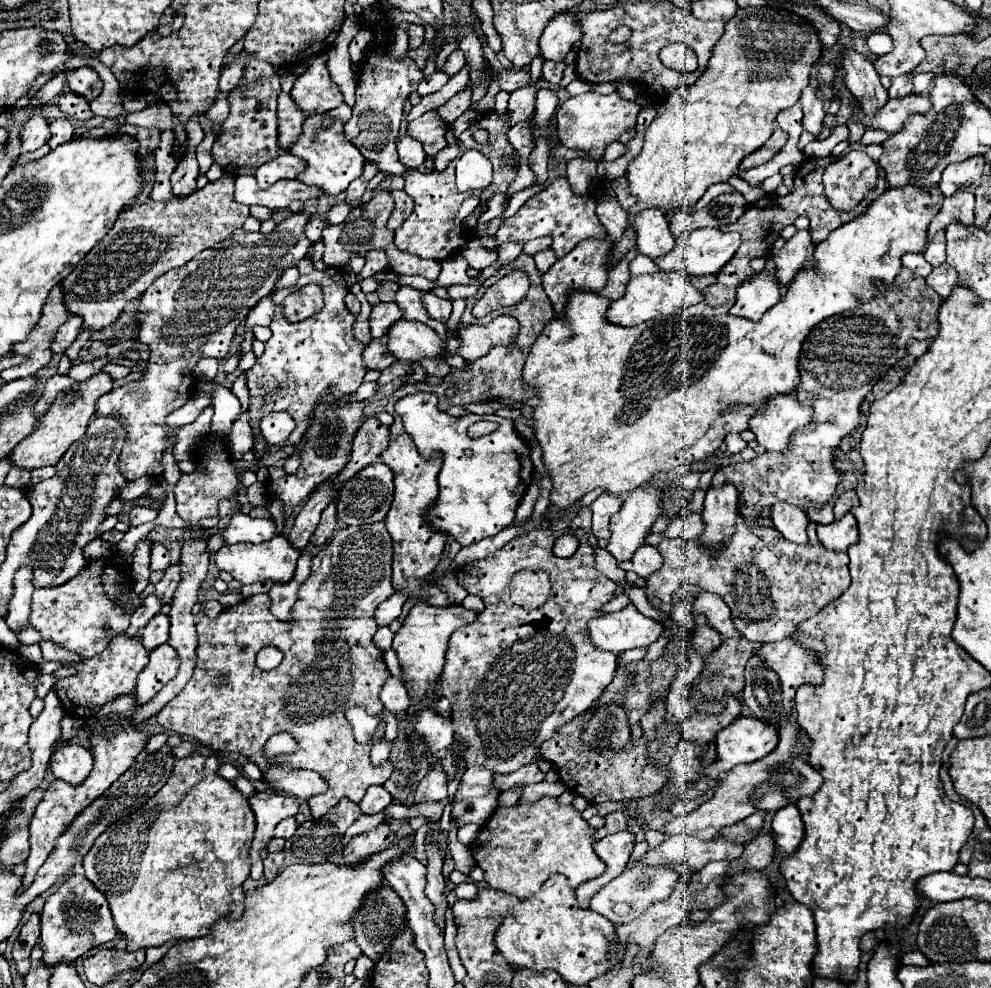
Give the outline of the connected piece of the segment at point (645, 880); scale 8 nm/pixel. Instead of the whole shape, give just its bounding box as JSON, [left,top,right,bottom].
[591,865,679,925]

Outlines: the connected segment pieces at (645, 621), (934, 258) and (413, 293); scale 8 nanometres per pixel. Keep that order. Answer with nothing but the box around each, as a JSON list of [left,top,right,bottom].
[[589,603,663,655],[923,231,945,267],[395,287,447,339]]

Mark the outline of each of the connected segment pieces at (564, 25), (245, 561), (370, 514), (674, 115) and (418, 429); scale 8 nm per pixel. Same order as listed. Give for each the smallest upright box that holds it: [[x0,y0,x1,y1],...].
[[539,13,581,61],[215,535,301,583],[337,463,393,525],[613,7,821,265],[395,393,533,547]]

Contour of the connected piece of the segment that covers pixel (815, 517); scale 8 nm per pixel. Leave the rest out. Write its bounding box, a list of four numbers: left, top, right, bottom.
[809,505,834,525]

